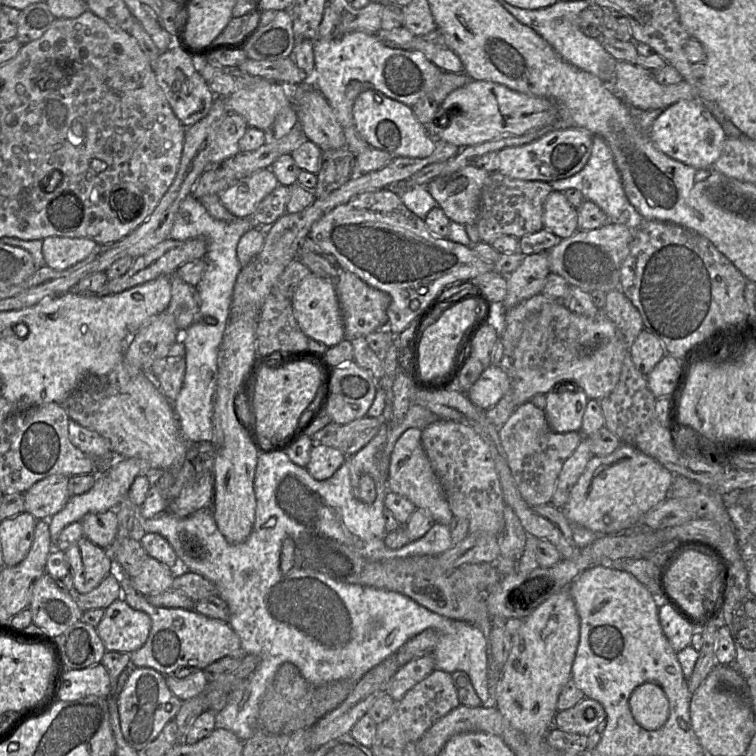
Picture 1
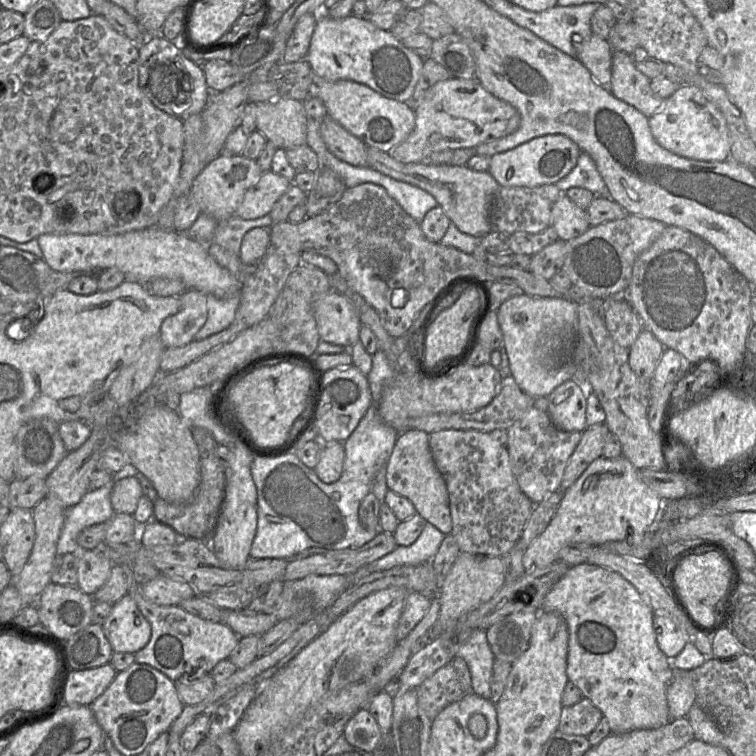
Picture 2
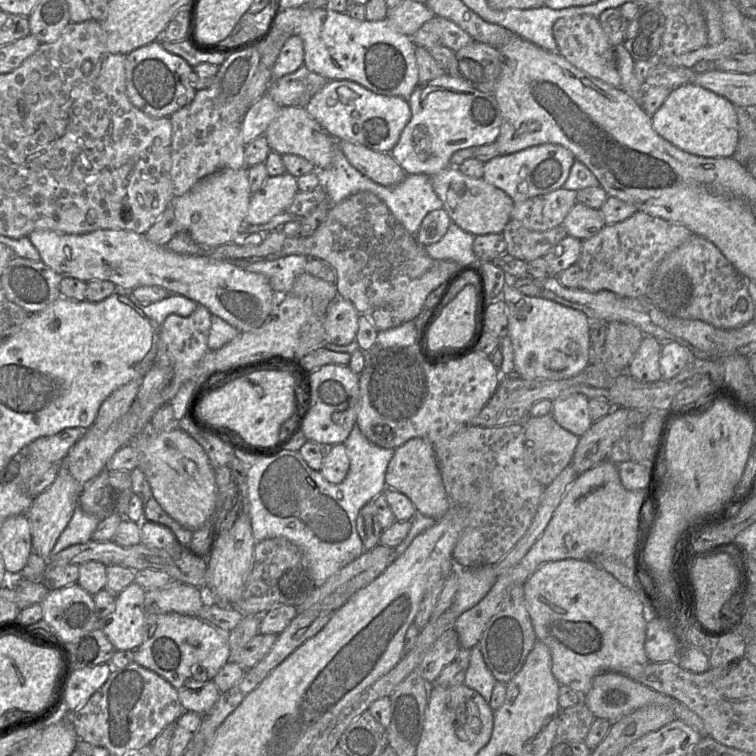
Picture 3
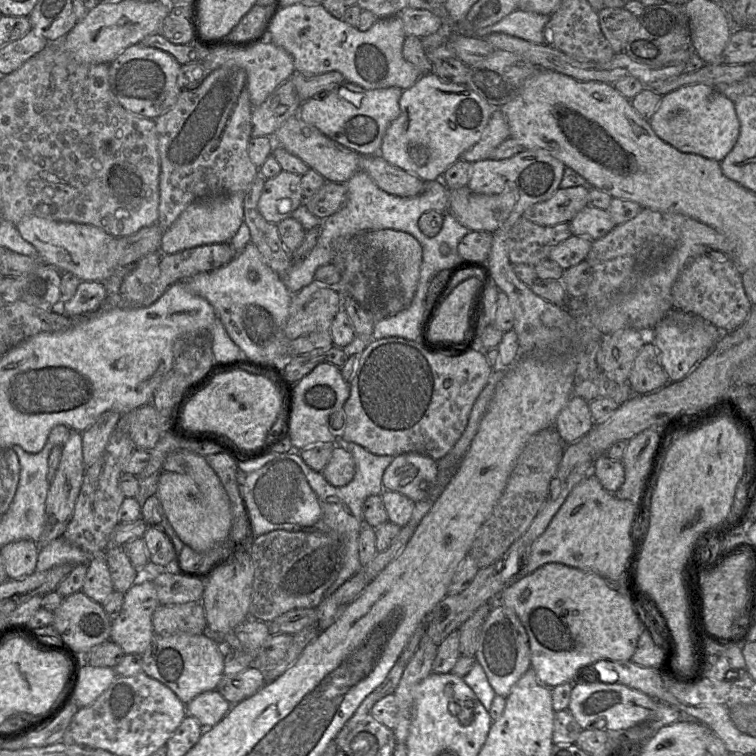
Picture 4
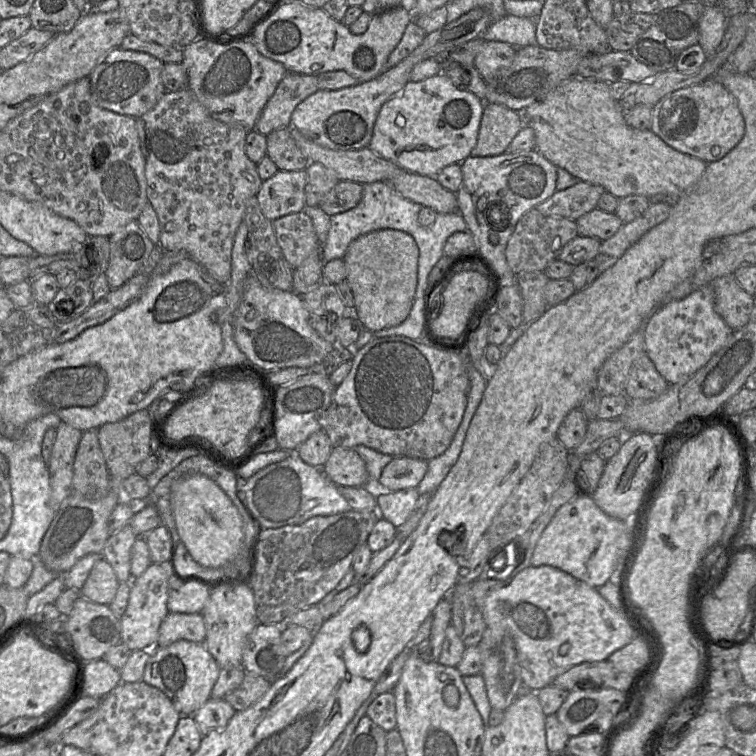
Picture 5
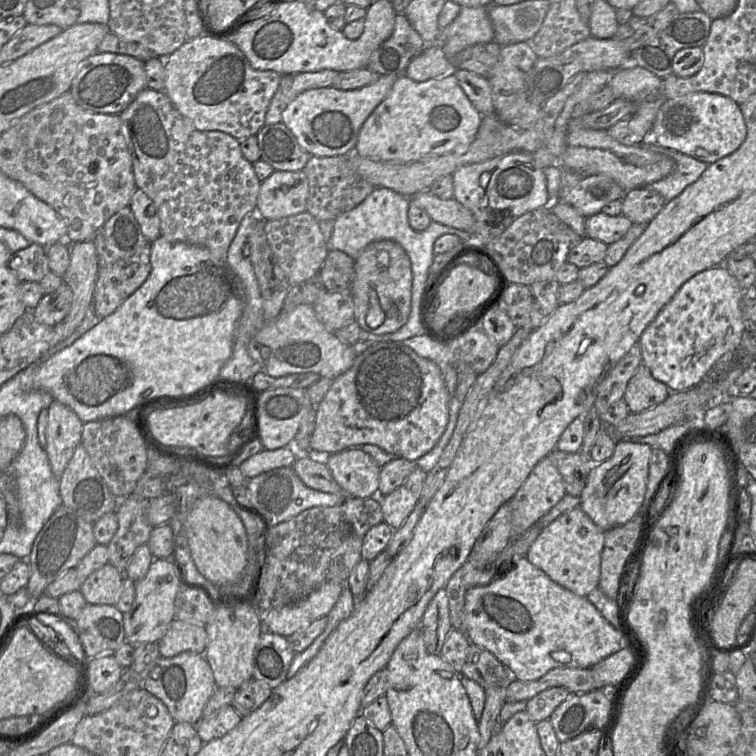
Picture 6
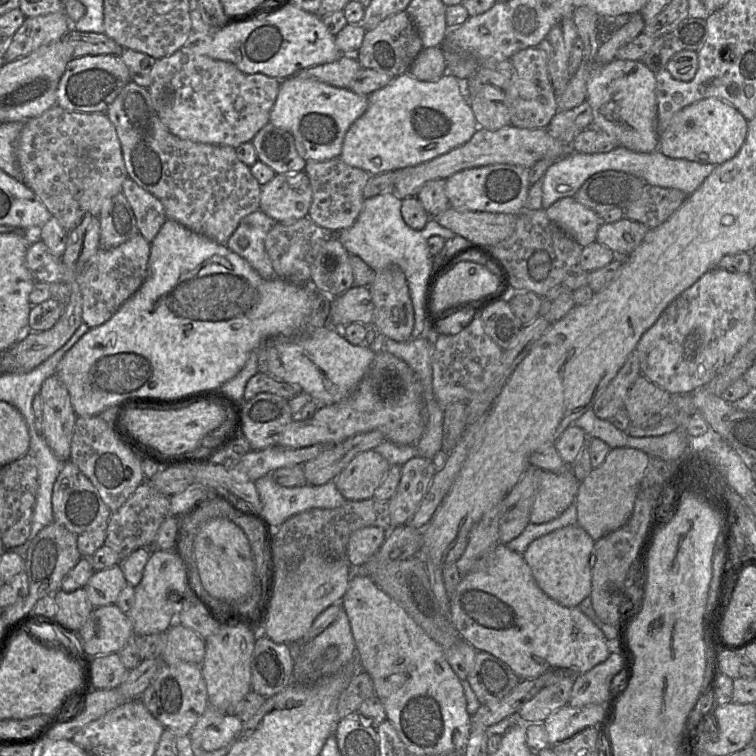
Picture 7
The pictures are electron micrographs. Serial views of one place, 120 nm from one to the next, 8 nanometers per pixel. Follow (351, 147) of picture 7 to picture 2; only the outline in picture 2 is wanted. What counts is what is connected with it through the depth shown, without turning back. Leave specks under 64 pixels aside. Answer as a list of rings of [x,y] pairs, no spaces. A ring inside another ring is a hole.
[[[452,76],[431,86],[414,113],[413,131],[388,152],[392,158],[405,164],[420,163],[438,151],[475,148],[515,132],[521,122],[520,114],[511,104],[495,97],[478,81]]]

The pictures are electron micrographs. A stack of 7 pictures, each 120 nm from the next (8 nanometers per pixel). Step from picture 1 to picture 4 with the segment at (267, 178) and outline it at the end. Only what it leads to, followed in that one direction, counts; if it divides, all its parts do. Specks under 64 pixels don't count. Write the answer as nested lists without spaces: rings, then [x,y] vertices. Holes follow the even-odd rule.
[[[282,170],[275,177],[265,179],[258,210],[266,221],[277,224],[291,217],[303,201],[301,176]]]

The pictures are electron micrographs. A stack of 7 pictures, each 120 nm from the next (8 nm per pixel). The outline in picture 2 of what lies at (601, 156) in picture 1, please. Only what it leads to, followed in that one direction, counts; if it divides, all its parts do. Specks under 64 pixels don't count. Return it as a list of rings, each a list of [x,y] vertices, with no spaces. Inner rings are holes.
[[[586,152],[580,153],[576,166],[555,185],[562,192],[566,192],[569,188],[579,187],[591,191],[595,196],[609,198],[607,186],[593,159]]]

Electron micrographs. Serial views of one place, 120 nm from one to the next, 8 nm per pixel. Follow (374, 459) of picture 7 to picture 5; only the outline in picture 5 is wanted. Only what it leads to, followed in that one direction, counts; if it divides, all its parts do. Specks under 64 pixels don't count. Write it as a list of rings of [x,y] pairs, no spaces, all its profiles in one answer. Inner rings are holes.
[[[333,447],[322,470],[338,486],[363,487],[369,481],[364,460],[352,448]]]

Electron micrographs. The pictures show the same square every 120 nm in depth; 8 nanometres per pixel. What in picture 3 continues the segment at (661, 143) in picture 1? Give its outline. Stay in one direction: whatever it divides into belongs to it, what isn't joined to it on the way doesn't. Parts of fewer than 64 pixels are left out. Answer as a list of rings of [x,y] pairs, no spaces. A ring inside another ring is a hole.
[[[691,82],[670,90],[668,97],[651,116],[653,129],[678,149],[701,157],[732,157],[737,148],[739,127],[736,106],[729,100]]]

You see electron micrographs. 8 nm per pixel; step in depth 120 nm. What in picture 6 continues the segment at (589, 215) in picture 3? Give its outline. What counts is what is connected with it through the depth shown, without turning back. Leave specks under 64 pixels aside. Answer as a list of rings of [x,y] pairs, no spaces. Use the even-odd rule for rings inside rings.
[[[602,211],[585,219],[586,236],[610,245],[621,239],[633,223],[623,216],[608,216]]]

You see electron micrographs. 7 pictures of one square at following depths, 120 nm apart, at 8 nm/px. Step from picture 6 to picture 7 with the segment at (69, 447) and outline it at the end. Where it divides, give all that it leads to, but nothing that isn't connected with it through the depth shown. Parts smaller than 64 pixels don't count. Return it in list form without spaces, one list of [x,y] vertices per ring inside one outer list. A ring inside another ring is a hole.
[[[56,374],[43,382],[39,394],[43,411],[42,435],[52,452],[61,461],[68,461],[77,418],[70,395]]]

